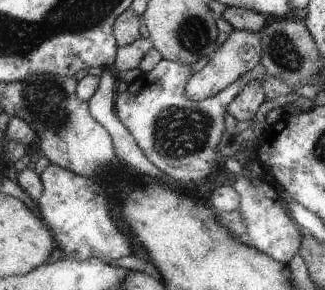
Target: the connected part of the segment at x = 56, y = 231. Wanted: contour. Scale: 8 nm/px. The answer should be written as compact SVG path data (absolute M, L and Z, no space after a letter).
M56 164L46 166L40 172L42 196L36 206L44 222L48 222L56 246L62 250L62 256L70 260L88 260L88 258L126 258L130 256L128 238L114 226L114 220L108 214L106 192L86 176L76 176L72 170L60 168Z

